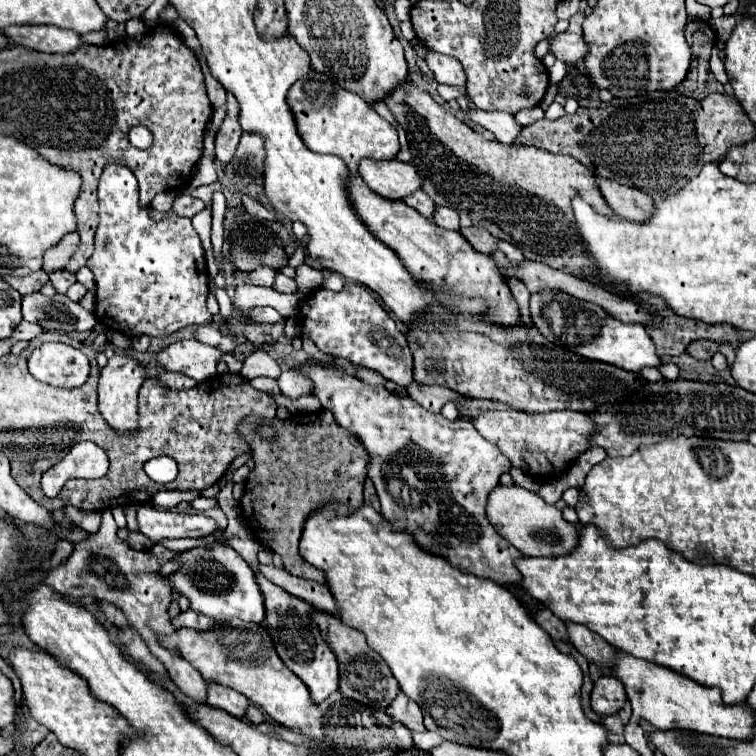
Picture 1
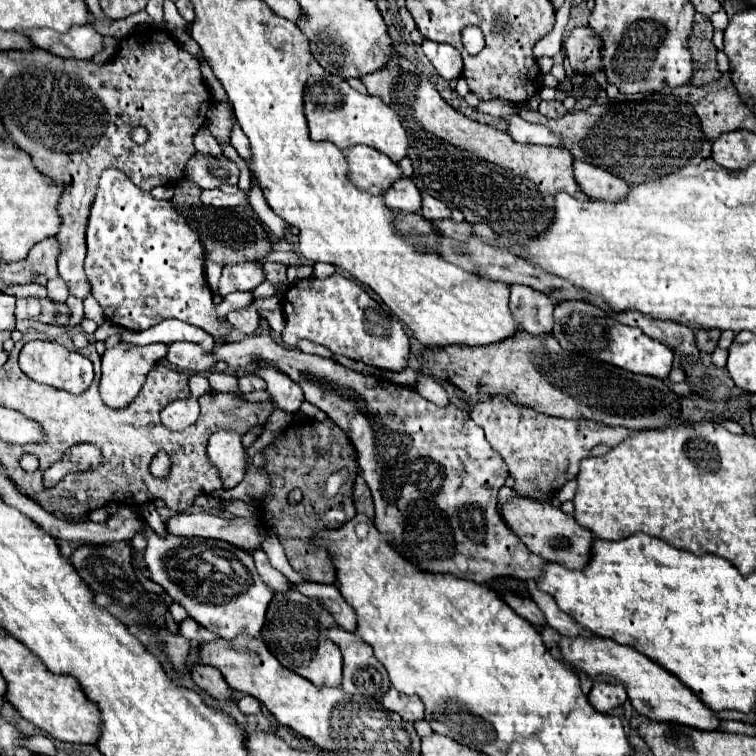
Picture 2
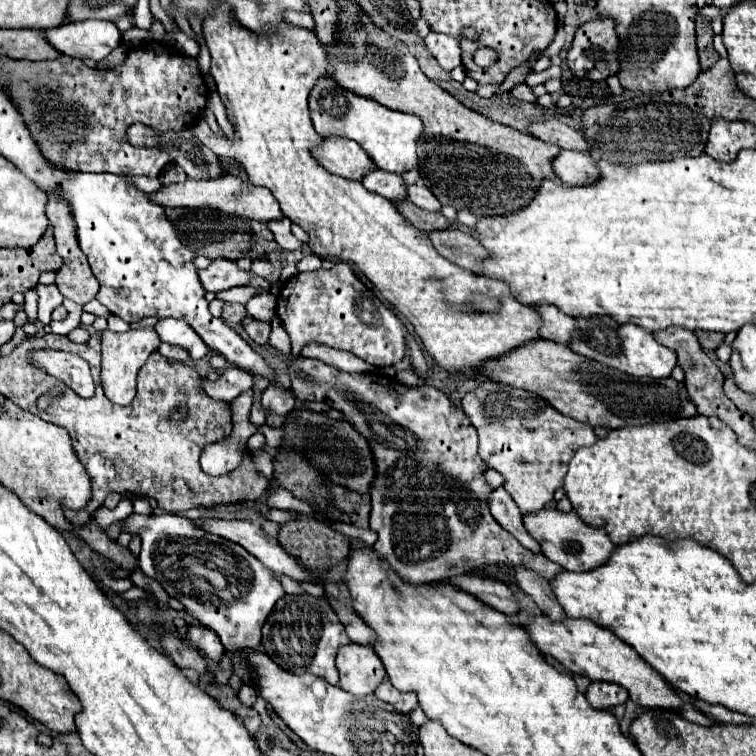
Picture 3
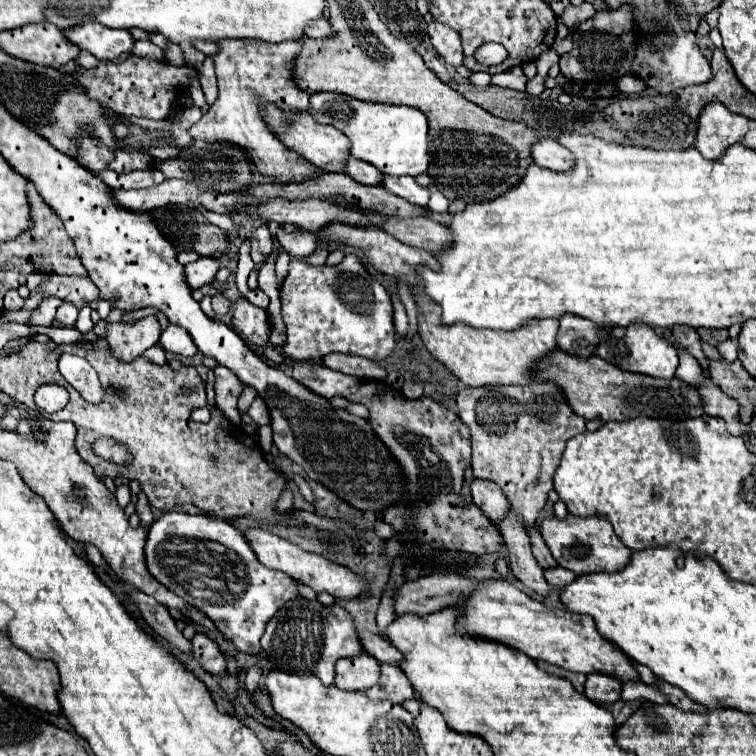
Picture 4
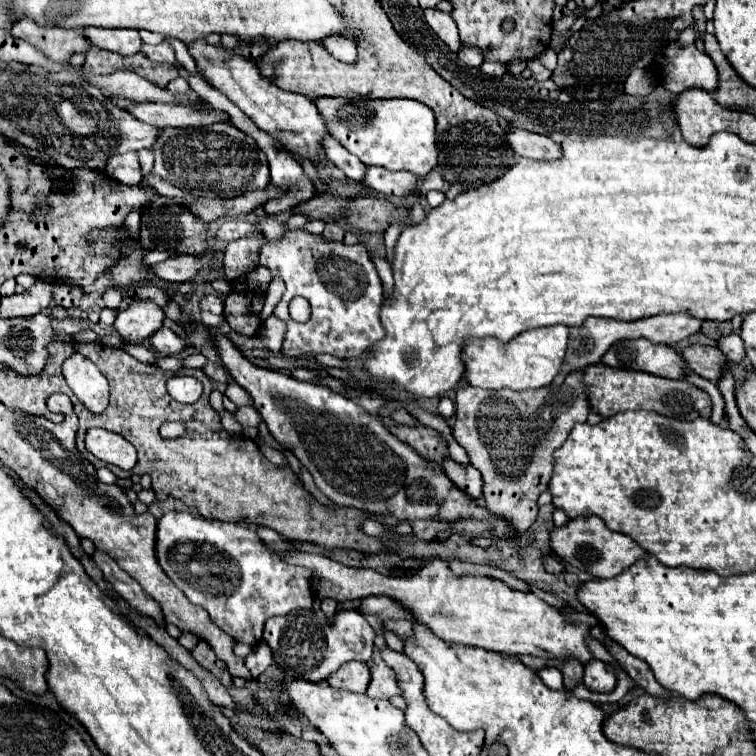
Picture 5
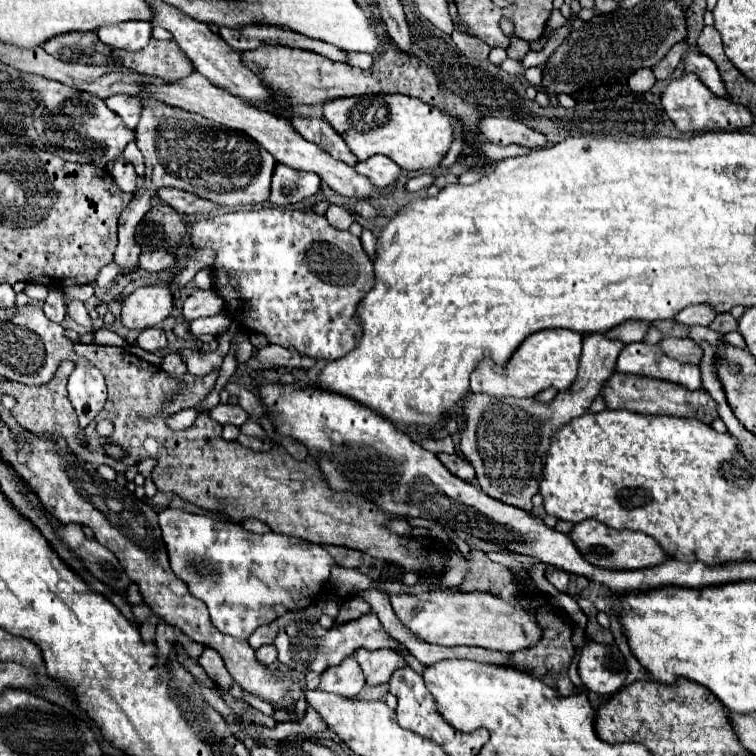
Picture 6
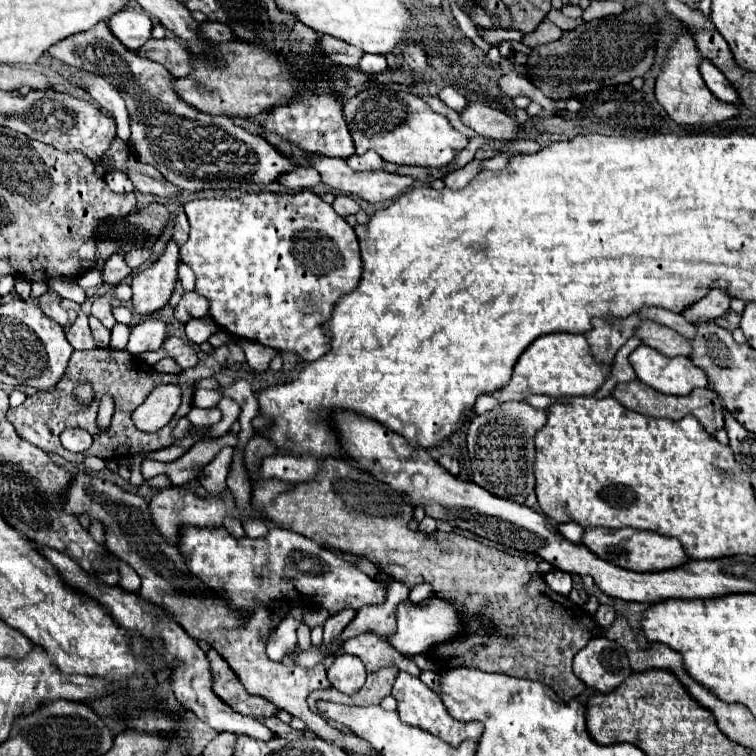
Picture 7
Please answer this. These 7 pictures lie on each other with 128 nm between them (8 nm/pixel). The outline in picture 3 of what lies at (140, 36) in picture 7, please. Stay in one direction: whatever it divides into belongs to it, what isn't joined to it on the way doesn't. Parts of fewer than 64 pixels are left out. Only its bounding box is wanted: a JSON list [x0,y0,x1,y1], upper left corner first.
[46,20,122,62]

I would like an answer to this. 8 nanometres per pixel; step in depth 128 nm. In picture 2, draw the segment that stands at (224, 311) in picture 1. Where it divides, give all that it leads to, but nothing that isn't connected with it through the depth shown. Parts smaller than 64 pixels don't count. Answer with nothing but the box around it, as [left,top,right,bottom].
[205,260,222,294]

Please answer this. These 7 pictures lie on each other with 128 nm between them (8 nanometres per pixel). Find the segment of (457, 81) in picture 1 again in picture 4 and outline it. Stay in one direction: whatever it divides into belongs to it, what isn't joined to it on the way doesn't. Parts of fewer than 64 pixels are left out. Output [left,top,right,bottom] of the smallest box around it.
[428,20,464,66]

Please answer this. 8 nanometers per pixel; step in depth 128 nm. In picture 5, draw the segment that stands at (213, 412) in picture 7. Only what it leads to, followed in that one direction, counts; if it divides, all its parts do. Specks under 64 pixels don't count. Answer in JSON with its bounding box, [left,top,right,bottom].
[234,406,260,426]

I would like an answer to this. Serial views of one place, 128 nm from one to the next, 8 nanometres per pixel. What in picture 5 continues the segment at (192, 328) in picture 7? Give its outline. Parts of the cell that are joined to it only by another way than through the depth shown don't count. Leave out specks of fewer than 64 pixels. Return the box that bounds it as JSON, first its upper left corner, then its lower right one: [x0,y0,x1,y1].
[202,312,224,328]

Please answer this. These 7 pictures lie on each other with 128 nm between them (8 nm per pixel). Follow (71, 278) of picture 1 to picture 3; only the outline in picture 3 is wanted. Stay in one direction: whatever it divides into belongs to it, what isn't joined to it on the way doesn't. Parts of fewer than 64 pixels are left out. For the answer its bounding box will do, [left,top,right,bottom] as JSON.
[34,284,64,324]

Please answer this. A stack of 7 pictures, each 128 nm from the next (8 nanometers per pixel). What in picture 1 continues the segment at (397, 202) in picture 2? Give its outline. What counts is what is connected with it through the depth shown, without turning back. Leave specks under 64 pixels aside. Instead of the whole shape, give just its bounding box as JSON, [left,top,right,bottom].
[402,190,436,218]

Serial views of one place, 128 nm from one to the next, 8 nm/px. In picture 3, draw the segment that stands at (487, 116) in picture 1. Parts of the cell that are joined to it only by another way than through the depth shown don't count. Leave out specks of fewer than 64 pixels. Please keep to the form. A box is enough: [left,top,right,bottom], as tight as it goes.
[528,120,590,154]

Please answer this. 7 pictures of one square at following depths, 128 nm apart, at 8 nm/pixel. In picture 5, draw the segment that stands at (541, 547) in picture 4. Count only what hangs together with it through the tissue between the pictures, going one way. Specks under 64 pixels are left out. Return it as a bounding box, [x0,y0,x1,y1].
[544,556,564,576]

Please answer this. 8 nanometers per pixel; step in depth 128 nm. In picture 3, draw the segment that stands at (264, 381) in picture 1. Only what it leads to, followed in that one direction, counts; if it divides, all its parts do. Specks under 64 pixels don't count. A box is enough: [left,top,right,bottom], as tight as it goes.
[202,368,254,402]

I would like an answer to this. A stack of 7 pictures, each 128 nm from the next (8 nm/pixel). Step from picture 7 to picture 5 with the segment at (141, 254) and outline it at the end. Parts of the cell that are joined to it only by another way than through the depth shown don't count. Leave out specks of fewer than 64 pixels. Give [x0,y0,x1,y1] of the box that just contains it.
[150,254,200,282]

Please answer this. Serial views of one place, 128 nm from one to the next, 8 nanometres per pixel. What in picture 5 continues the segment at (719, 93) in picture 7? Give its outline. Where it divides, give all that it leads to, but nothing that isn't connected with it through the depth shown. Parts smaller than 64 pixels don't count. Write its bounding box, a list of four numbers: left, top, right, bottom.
[656,44,718,94]

